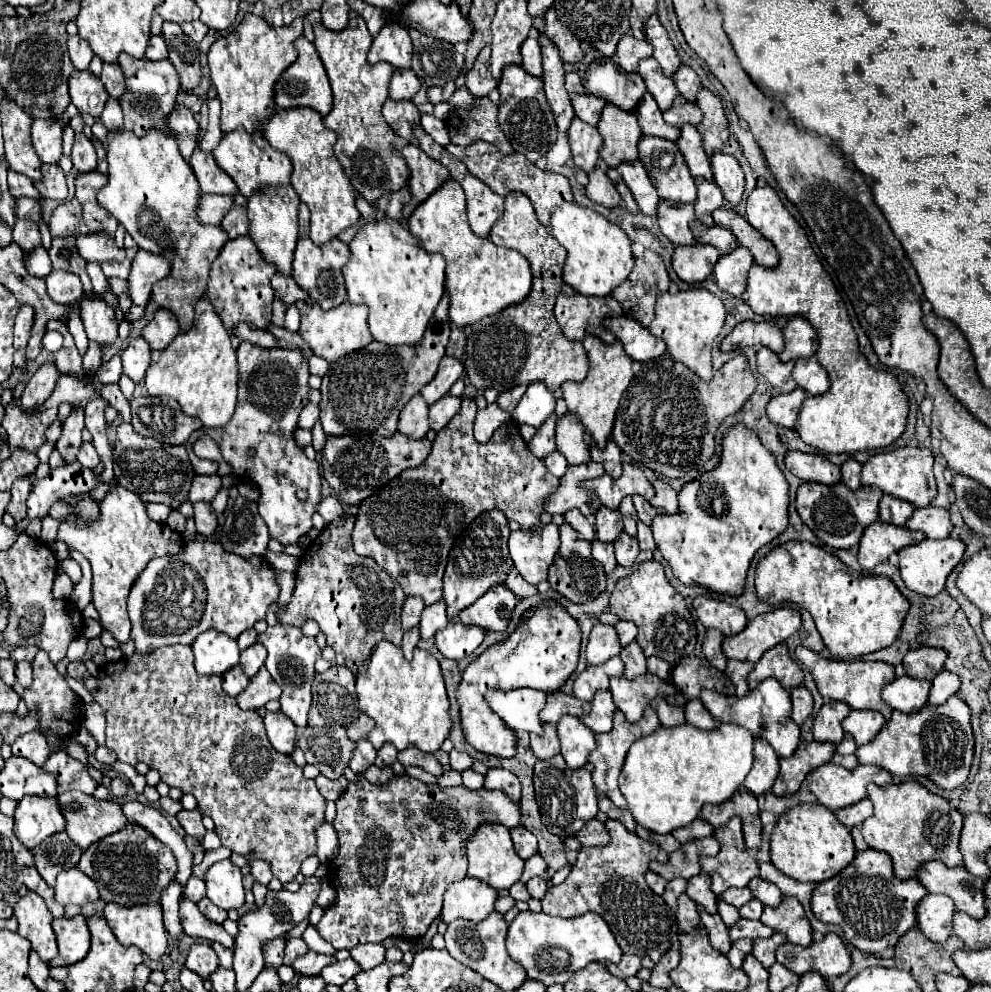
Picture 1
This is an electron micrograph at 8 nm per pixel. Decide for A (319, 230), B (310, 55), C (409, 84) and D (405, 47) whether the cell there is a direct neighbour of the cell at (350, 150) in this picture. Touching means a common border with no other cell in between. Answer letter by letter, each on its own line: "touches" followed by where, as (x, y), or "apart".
A: touches (337, 157)
B: touches (327, 77)
C: touches (389, 82)
D: touches (379, 61)

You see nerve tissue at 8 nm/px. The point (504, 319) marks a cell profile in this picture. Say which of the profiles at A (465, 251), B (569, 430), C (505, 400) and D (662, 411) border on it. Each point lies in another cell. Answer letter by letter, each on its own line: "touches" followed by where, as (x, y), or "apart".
A: touches (531, 274)
B: apart
C: touches (513, 387)
D: apart

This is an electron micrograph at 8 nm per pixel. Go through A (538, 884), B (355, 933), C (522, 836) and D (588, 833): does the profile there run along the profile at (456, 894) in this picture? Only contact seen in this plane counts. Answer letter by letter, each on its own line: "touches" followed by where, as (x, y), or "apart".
A: apart
B: touches (445, 891)
C: apart
D: apart

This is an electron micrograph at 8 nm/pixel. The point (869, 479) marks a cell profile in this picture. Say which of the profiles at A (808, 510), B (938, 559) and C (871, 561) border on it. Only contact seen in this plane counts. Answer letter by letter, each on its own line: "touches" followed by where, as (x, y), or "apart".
A: touches (860, 486)
B: apart
C: apart

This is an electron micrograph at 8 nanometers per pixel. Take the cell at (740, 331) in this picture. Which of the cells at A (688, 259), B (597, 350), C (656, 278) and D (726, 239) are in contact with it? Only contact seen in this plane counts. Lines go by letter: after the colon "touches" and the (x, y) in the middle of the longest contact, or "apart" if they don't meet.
A: apart
B: apart
C: apart
D: apart

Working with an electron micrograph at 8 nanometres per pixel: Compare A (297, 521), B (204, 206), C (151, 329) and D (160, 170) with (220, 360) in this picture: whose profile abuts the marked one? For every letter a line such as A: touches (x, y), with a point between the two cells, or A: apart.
A: touches (237, 396)
B: apart
C: touches (171, 341)
D: touches (194, 316)

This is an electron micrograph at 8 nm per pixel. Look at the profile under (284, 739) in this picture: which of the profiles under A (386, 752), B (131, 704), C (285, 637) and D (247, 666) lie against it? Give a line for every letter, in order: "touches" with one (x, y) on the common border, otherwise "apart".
A: apart
B: touches (270, 742)
C: touches (289, 717)
D: apart

